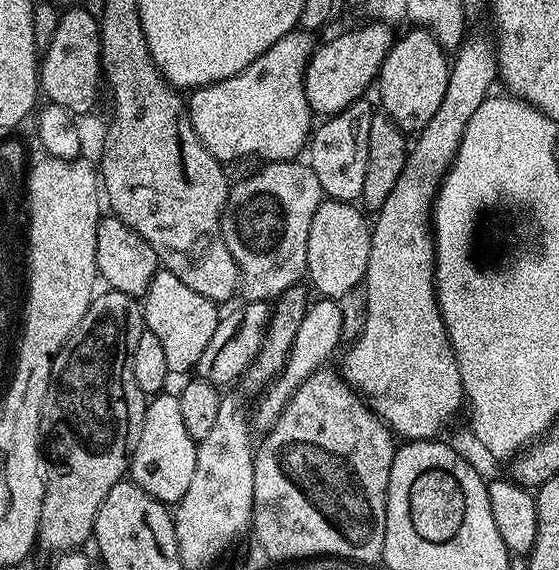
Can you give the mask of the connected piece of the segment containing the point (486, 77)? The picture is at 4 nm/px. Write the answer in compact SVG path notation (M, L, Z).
M466 35L465 41L452 57L447 94L443 94L439 110L435 110L435 115L431 122L427 122L425 129L416 133L403 174L399 182L395 182L395 190L387 194L387 202L383 202L383 206L376 209L377 221L374 219L371 224L371 254L367 258L363 281L363 323L356 333L357 341L342 358L339 371L353 391L364 398L373 413L389 427L389 431L405 442L440 437L440 432L452 422L453 415L463 408L461 371L437 305L437 290L433 287L435 232L431 227L431 217L439 196L439 185L457 158L461 139L467 130L467 122L471 122L471 114L475 114L475 110L479 110L479 106L483 106L483 102L489 99L489 87L493 83L496 85L498 80L494 41L490 37L488 40L485 36Z

